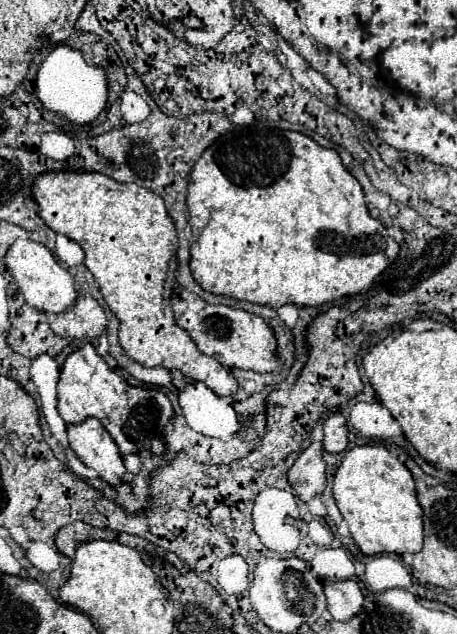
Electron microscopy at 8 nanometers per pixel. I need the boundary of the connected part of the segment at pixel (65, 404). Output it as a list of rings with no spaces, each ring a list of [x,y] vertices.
[[[88,343],[82,349],[70,353],[60,369],[58,413],[68,425],[78,423],[86,417],[96,417],[114,437],[122,455],[146,455],[162,451],[162,433],[164,427],[170,423],[172,405],[164,389],[128,385]]]

